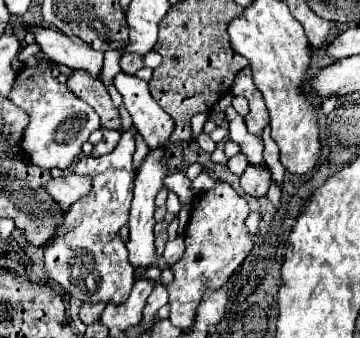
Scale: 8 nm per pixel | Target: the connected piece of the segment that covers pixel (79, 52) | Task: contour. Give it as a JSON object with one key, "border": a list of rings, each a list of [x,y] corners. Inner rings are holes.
{"border":[[[25,24],[25,28],[35,36],[41,52],[45,52],[51,60],[73,70],[87,70],[91,76],[97,76],[97,72],[103,68],[103,54],[87,46],[87,42],[81,38],[71,38],[59,30],[39,24]]]}

